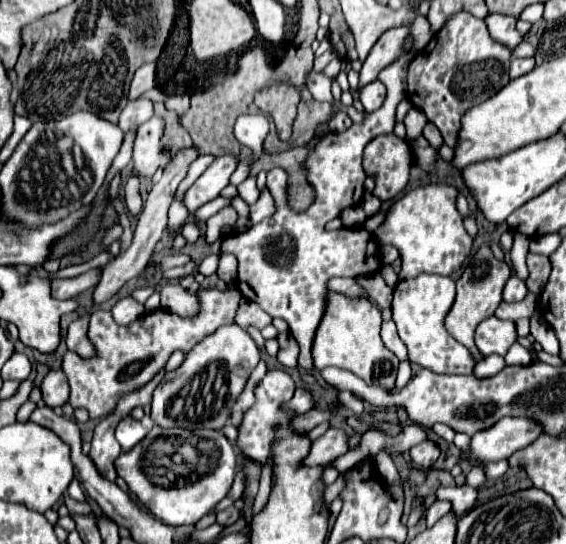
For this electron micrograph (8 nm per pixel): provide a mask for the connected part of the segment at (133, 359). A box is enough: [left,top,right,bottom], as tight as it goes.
[63,288,241,418]

